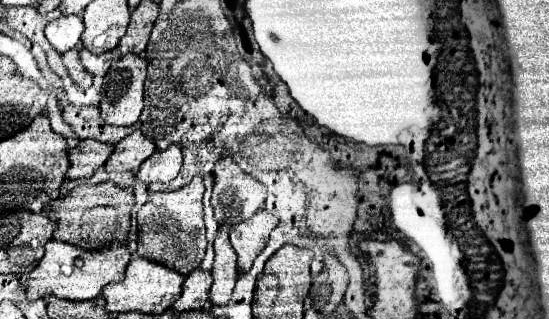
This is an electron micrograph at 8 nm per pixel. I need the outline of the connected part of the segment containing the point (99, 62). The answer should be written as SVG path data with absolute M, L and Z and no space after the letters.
M80 47L80 59L82 59L84 67L88 67L88 73L92 73L94 77L104 77L106 71L110 69L110 63L112 63L112 51L104 51L100 55L94 55L88 49Z

